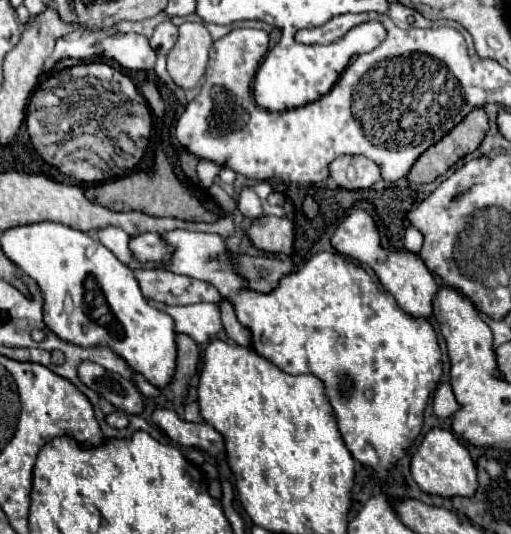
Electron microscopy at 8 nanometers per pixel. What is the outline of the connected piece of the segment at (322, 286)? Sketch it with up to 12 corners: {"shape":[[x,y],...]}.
{"shape":[[166,231],[132,269],[212,283],[252,349],[324,387],[350,455],[386,479],[442,375],[436,333],[348,257],[232,291],[218,235]]}

